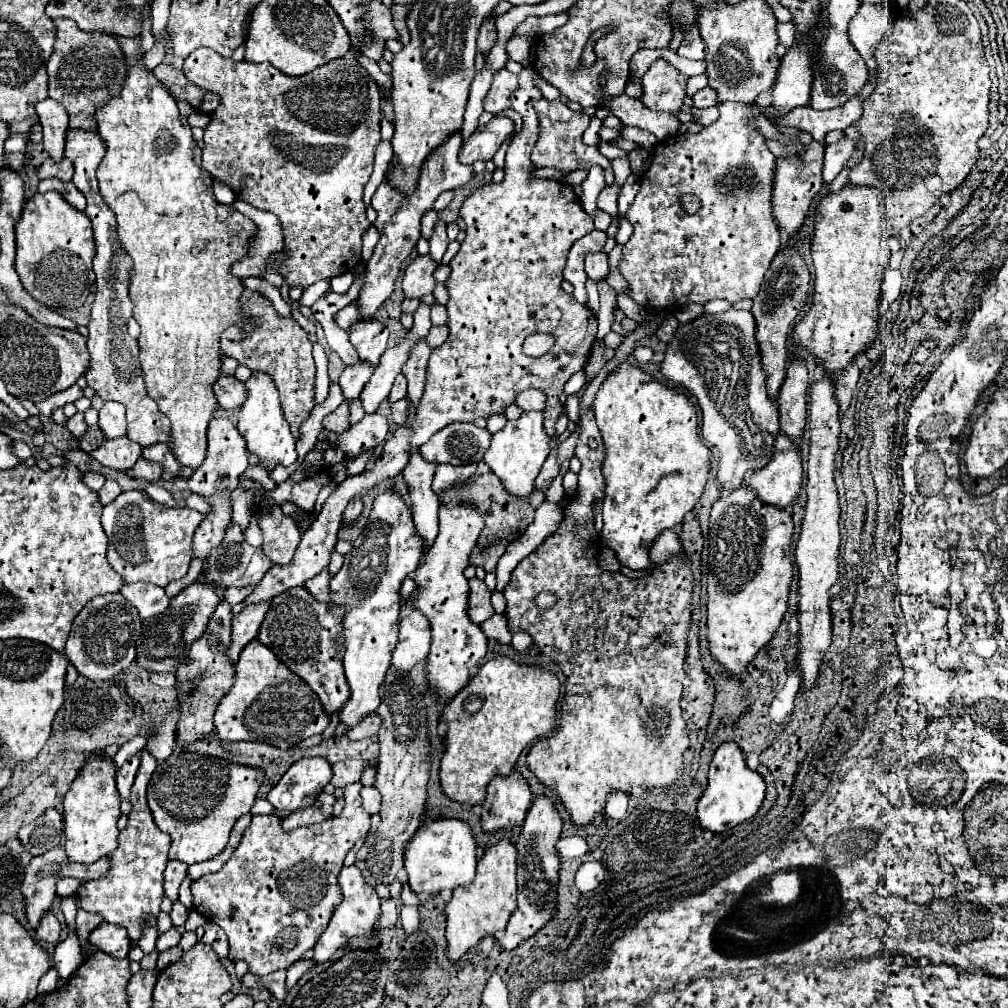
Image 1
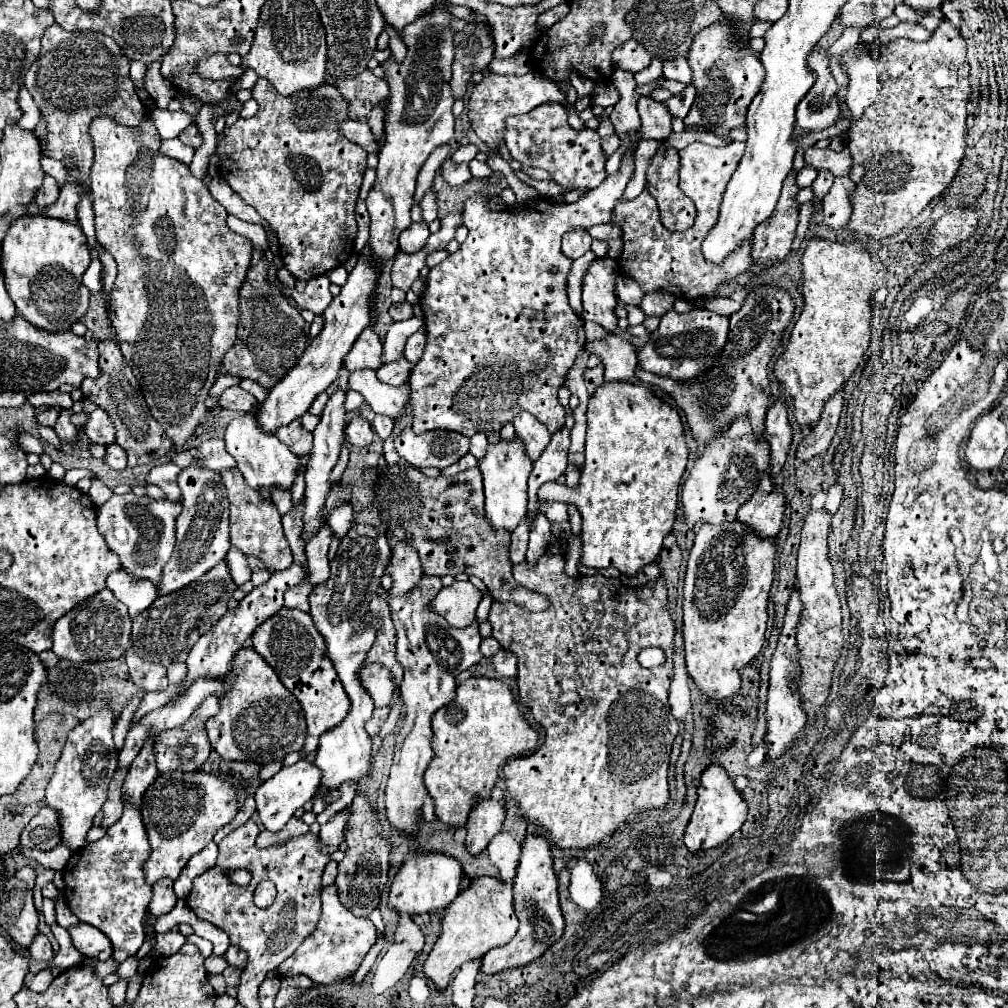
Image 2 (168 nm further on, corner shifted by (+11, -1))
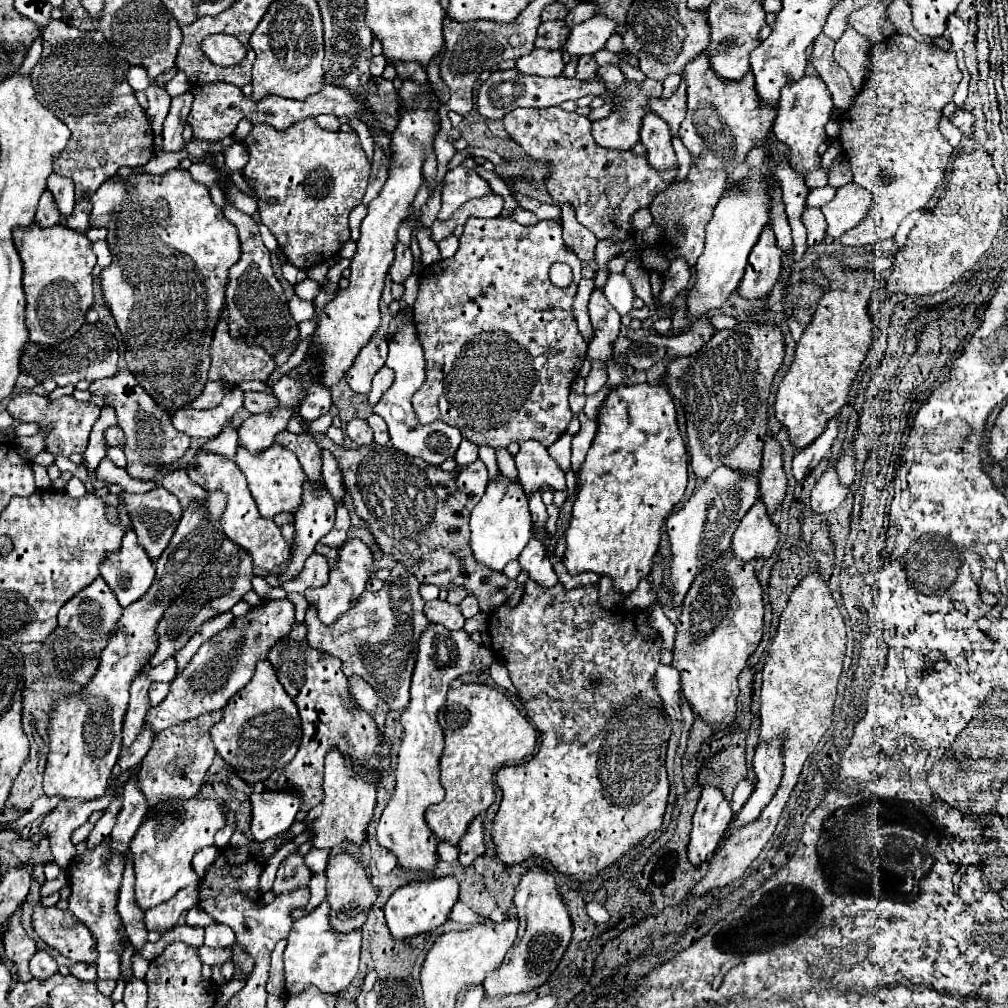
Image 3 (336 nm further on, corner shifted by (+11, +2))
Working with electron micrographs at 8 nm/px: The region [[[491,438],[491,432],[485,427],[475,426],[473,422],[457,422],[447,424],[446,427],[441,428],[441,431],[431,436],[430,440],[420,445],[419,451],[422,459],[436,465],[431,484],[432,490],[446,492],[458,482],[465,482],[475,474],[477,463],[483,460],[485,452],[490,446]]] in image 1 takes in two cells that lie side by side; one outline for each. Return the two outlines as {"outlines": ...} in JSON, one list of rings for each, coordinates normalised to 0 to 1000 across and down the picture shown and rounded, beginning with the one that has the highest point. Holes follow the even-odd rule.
{"outlines":[[[[469,419],[447,420],[442,424],[438,425],[438,428],[433,429],[427,434],[423,439],[417,441],[417,450],[419,455],[426,459],[446,460],[450,462],[459,462],[462,460],[475,459],[479,456],[481,448],[487,439],[488,431],[483,425],[471,423]]],[[[473,459],[462,460],[459,462],[450,462],[446,460],[434,460],[432,470],[429,476],[429,486],[442,488],[447,486],[454,478],[461,478],[471,470]]]]}

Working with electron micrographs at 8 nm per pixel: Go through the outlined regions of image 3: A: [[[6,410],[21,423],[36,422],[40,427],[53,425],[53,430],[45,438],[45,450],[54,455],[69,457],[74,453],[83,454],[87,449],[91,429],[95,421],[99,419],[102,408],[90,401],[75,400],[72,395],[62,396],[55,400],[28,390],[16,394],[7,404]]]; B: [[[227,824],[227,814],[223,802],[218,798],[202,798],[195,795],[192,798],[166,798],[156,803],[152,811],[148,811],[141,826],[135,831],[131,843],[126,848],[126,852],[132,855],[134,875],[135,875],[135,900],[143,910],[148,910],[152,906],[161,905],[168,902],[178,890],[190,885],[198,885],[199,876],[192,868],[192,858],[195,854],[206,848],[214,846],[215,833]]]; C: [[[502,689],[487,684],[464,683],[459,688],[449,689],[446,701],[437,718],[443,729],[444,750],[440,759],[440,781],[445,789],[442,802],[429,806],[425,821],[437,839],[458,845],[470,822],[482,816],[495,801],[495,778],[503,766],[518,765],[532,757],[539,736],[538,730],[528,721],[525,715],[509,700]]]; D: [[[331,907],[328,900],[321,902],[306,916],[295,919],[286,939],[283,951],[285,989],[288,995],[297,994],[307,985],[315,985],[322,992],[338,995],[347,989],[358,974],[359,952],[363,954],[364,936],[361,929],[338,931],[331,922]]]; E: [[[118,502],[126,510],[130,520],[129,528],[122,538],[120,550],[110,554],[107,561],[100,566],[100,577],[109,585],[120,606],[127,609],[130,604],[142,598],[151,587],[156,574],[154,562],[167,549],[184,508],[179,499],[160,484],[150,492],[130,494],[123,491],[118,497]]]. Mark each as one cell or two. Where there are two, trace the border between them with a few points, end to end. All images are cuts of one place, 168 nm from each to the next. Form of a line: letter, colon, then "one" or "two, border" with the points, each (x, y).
A: one
B: one
C: one
D: one
E: two, border (129, 528), (134, 532), (137, 542), (146, 551), (147, 556), (153, 563)

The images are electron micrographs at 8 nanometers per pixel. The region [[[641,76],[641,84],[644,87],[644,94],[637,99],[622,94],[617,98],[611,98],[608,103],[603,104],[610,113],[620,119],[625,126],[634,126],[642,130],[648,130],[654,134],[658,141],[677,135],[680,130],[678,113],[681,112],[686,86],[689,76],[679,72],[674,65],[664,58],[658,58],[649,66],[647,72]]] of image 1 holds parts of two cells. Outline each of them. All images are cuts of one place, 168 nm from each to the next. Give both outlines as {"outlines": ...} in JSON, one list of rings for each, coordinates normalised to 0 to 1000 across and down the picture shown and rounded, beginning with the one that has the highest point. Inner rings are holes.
{"outlines":[[[[659,58],[650,60],[638,74],[636,75],[636,83],[639,86],[639,93],[637,93],[634,99],[641,105],[641,108],[673,114],[678,105],[679,95],[682,94],[681,85],[683,84],[684,75],[674,71],[669,64]]],[[[620,92],[612,97],[606,97],[598,105],[614,117],[620,125],[643,129],[653,137],[653,140],[672,134],[675,129],[676,122],[672,114],[641,108],[637,100]]]]}

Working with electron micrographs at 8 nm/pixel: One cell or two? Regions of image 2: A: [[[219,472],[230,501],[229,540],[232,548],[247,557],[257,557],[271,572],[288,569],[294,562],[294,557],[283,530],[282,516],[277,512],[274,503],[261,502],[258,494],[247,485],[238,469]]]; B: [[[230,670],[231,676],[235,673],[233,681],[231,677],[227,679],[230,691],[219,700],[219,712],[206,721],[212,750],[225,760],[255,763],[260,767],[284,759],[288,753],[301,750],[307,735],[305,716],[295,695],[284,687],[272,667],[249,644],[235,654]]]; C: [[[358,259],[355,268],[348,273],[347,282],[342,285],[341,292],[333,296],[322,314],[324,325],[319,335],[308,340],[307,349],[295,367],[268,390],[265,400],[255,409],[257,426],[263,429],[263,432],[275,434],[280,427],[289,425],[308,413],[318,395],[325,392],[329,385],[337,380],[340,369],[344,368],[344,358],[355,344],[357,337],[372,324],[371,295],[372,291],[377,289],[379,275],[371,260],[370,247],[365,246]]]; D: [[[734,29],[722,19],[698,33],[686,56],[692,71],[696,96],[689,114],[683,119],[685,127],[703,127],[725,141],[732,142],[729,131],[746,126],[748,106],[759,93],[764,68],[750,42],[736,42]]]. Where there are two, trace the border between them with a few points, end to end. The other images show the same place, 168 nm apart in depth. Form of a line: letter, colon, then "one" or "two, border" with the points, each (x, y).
A: one
B: one
C: one
D: one

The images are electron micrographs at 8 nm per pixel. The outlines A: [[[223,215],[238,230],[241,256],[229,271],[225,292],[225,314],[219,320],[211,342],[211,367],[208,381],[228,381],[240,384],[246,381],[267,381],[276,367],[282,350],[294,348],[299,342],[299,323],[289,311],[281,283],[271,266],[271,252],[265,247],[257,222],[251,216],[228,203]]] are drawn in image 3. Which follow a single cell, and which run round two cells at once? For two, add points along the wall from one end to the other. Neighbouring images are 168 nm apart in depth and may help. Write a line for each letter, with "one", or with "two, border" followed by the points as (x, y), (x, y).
A: two, border (224, 315), (228, 332), (234, 338), (251, 341), (276, 360)

